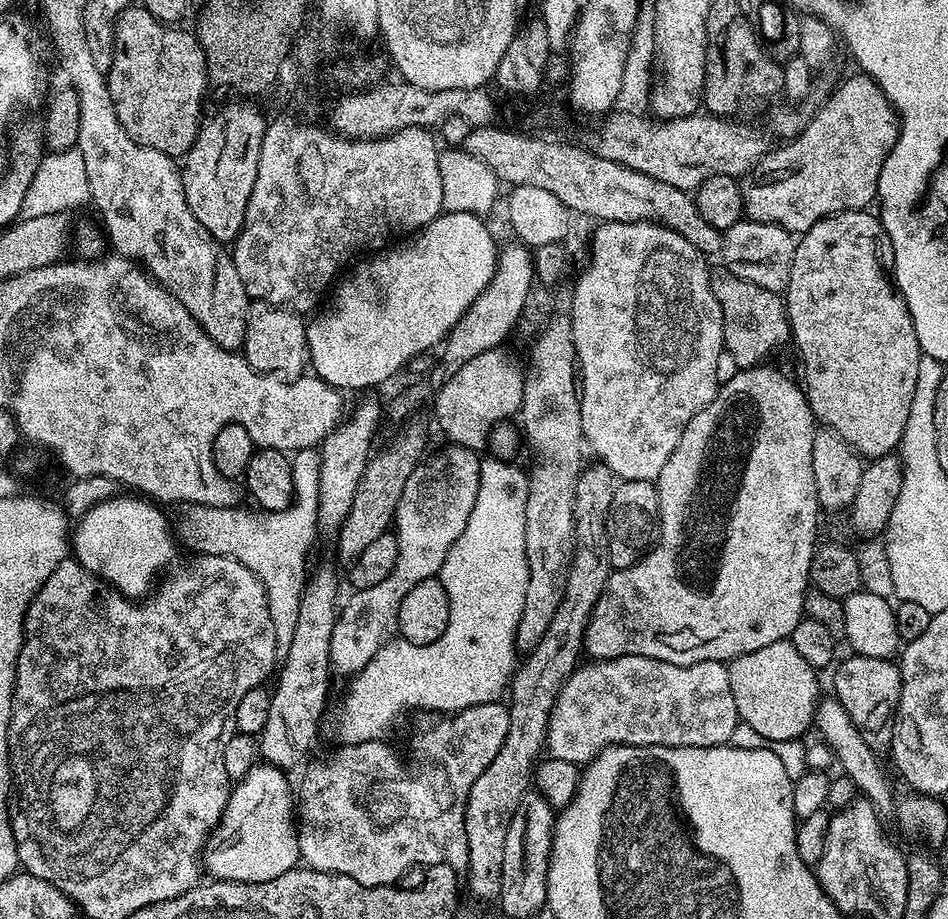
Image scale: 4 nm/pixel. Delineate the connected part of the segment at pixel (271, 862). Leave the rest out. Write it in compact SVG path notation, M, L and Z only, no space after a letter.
M257 762L228 793L220 824L208 837L202 853L202 868L212 880L233 880L247 884L270 882L301 863L298 846L298 820L294 815L294 788L288 785L285 769Z

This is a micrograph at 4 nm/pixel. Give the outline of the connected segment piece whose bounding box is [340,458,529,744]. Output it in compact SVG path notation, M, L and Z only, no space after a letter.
M487 458L480 461L480 489L478 490L478 498L474 502L474 510L470 510L470 522L466 522L466 530L462 530L460 537L454 542L454 546L446 554L446 562L440 568L440 576L446 578L446 587L448 590L448 601L452 607L452 613L448 619L446 630L442 634L442 638L438 638L438 642L427 644L426 646L414 646L410 642L394 638L386 646L382 646L382 650L378 650L378 654L374 654L374 658L370 658L370 662L361 672L351 677L348 693L344 696L344 709L340 712L340 736L341 741L357 744L358 742L370 742L371 740L384 740L387 732L391 730L392 723L399 718L403 712L408 712L411 708L421 708L424 712L432 712L428 714L451 714L461 712L470 706L478 706L479 704L495 704L501 699L500 694L505 693L506 687L509 685L517 667L518 649L516 646L516 631L518 624L522 618L522 610L526 602L526 586L528 585L528 563L526 562L526 498L528 497L529 477L523 472L515 468L512 462L507 462L502 458Z

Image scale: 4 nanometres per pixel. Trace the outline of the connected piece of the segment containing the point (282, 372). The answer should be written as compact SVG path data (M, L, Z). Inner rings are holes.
M256 302L249 307L242 355L244 361L247 362L255 372L266 372L269 376L278 376L287 381L297 380L300 376L305 375L306 365L309 363L308 334L305 321L303 319L300 321L295 315L299 316L291 307L278 304Z

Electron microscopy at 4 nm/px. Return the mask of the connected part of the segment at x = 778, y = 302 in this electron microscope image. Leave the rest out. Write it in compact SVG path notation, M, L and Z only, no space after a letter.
M723 266L713 267L708 277L724 315L724 350L733 356L737 369L754 368L771 361L768 359L772 351L784 343L787 345L790 340L785 297L762 286L754 286L754 282L738 278L738 274Z

